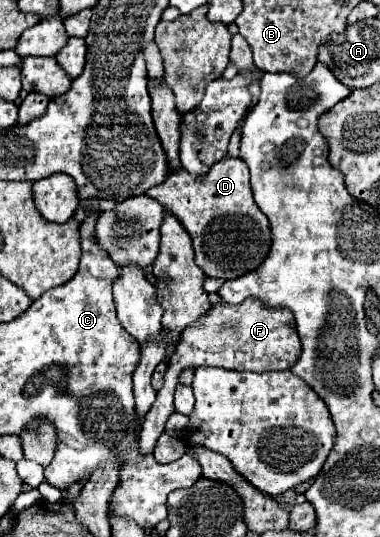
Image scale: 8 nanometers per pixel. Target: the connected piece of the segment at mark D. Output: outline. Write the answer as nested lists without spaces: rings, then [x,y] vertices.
[[[226,154],[220,162],[216,162],[208,170],[208,174],[198,176],[198,178],[192,176],[188,170],[178,168],[160,186],[150,188],[146,194],[156,198],[174,218],[180,220],[180,224],[186,228],[186,232],[192,238],[192,246],[194,246],[194,252],[196,252],[196,264],[210,278],[232,280],[232,278],[244,276],[244,274],[256,270],[264,262],[268,252],[270,252],[272,236],[270,236],[268,218],[252,202],[252,190],[250,190],[250,180],[248,180],[248,166],[240,158],[232,158],[230,154]]]

